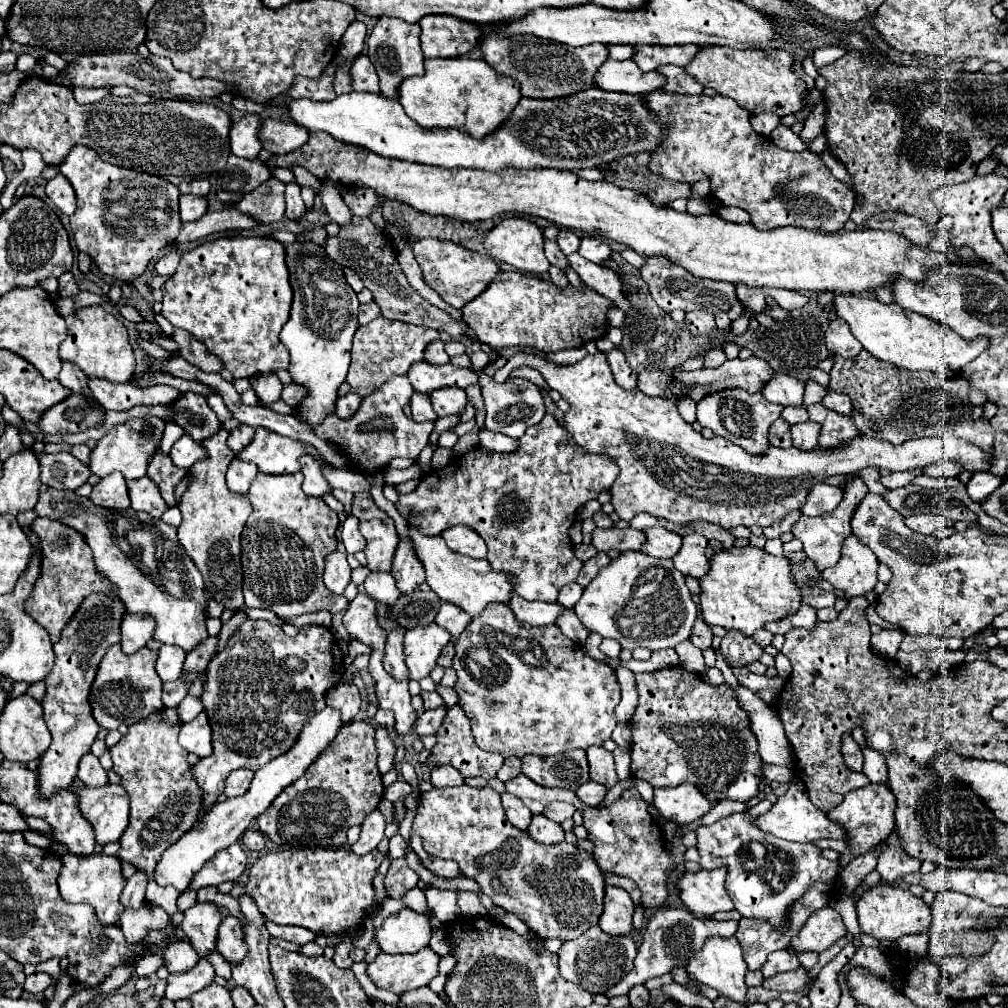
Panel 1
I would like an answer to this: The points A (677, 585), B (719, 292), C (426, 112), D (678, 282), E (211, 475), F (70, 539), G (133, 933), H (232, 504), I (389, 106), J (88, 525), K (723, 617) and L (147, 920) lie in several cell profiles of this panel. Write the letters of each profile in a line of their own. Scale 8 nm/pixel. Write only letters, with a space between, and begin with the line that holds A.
A
B D
C
E H
F
G L
I
J
K

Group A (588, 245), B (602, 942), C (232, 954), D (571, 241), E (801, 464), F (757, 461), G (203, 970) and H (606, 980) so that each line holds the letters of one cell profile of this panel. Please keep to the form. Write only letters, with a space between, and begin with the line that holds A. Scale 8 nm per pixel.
A
B H
C
D
E F
G

